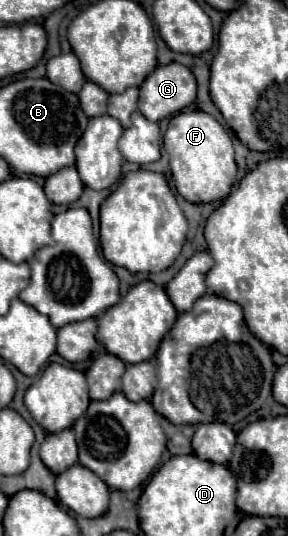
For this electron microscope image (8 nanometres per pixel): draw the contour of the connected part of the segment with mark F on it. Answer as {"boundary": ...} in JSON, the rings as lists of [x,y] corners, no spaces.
{"boundary":[[[199,109],[177,113],[169,121],[163,143],[169,153],[177,193],[181,197],[185,197],[191,203],[211,203],[229,195],[237,175],[235,151],[229,133],[213,115]]]}

